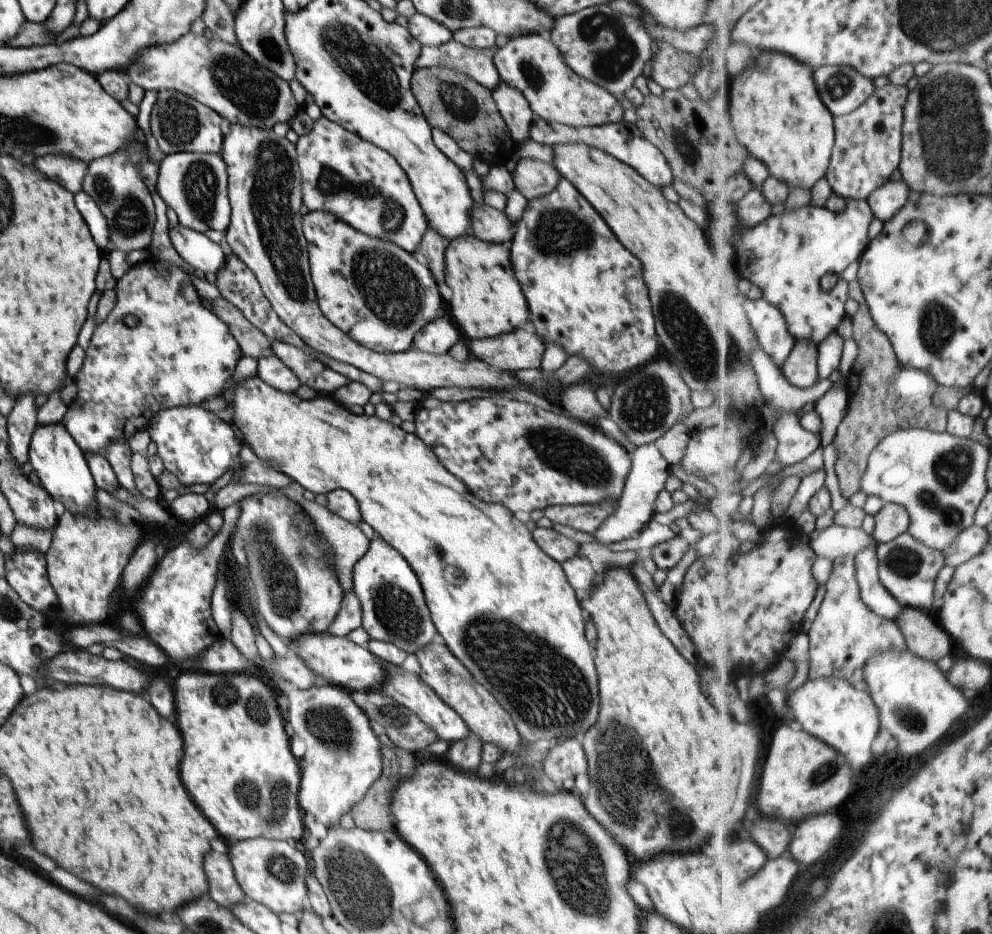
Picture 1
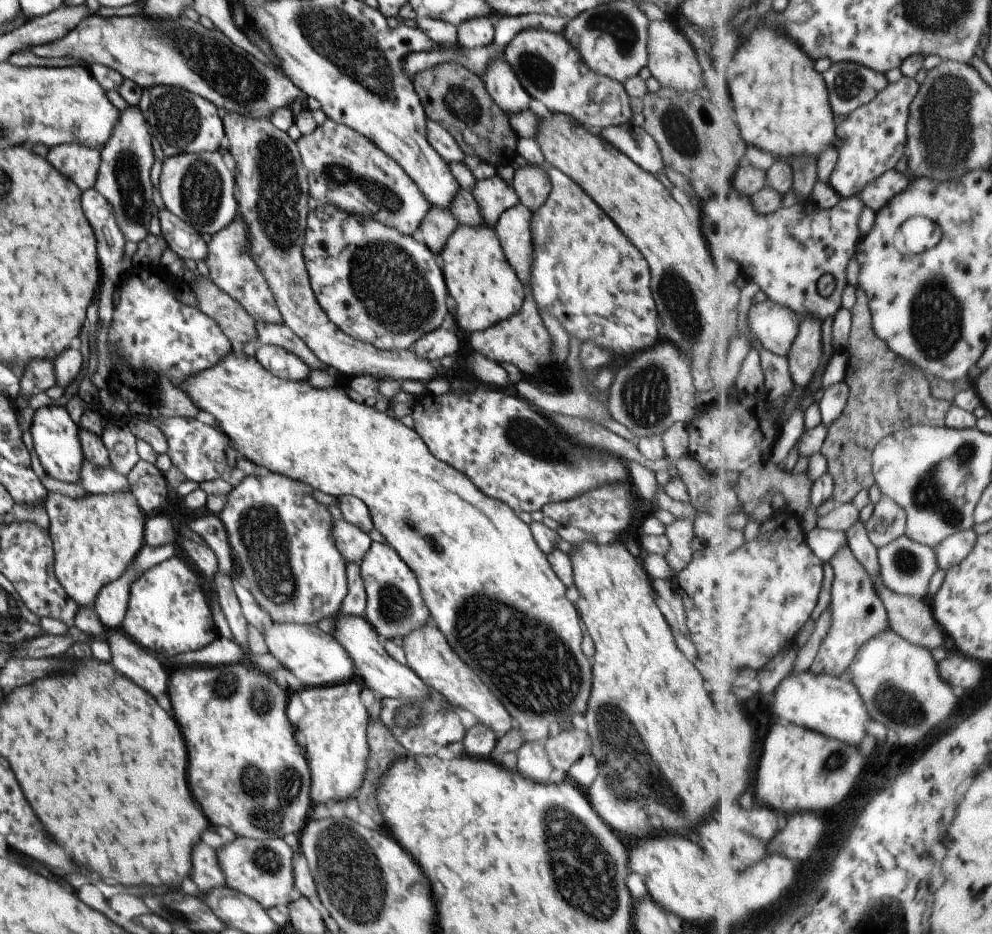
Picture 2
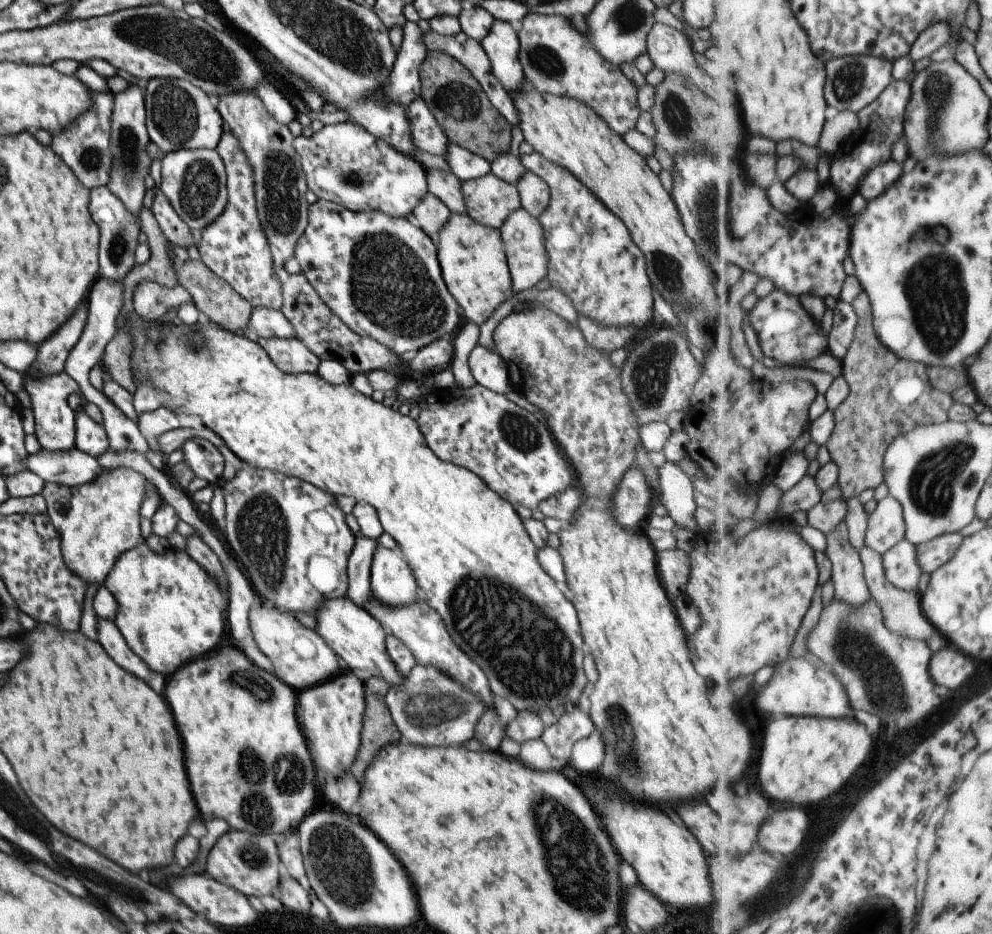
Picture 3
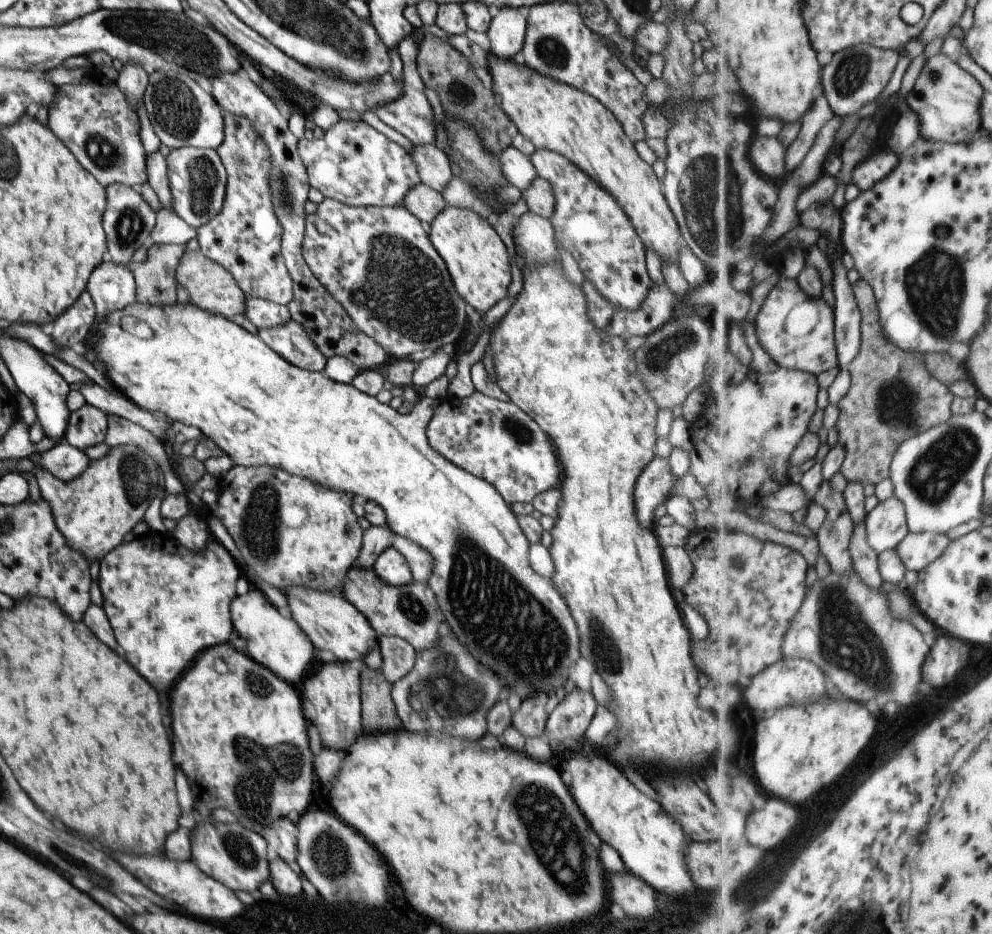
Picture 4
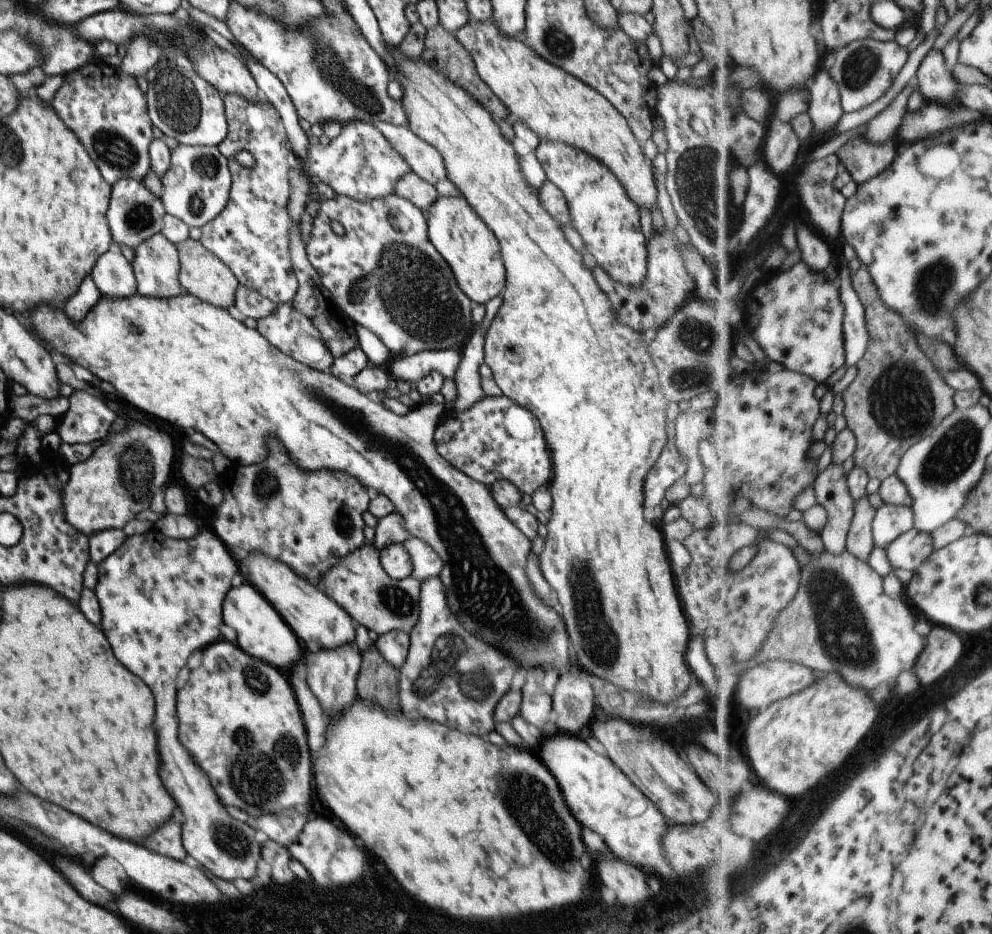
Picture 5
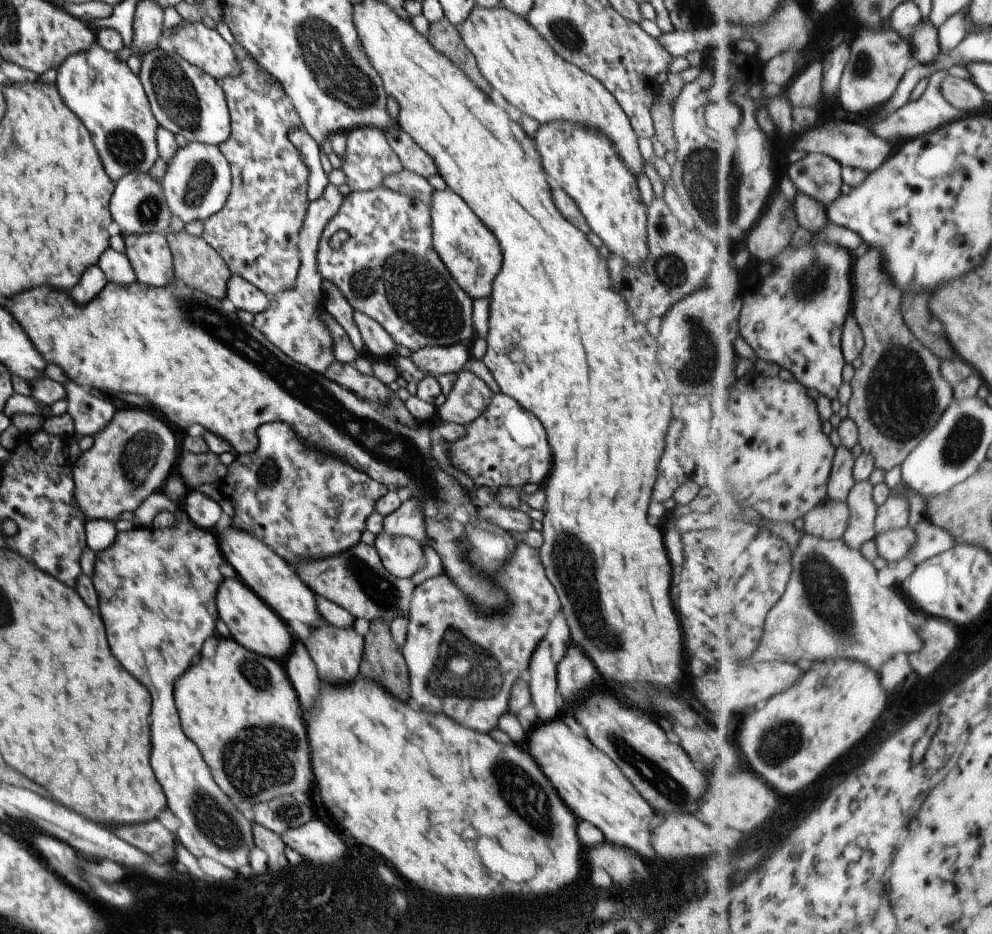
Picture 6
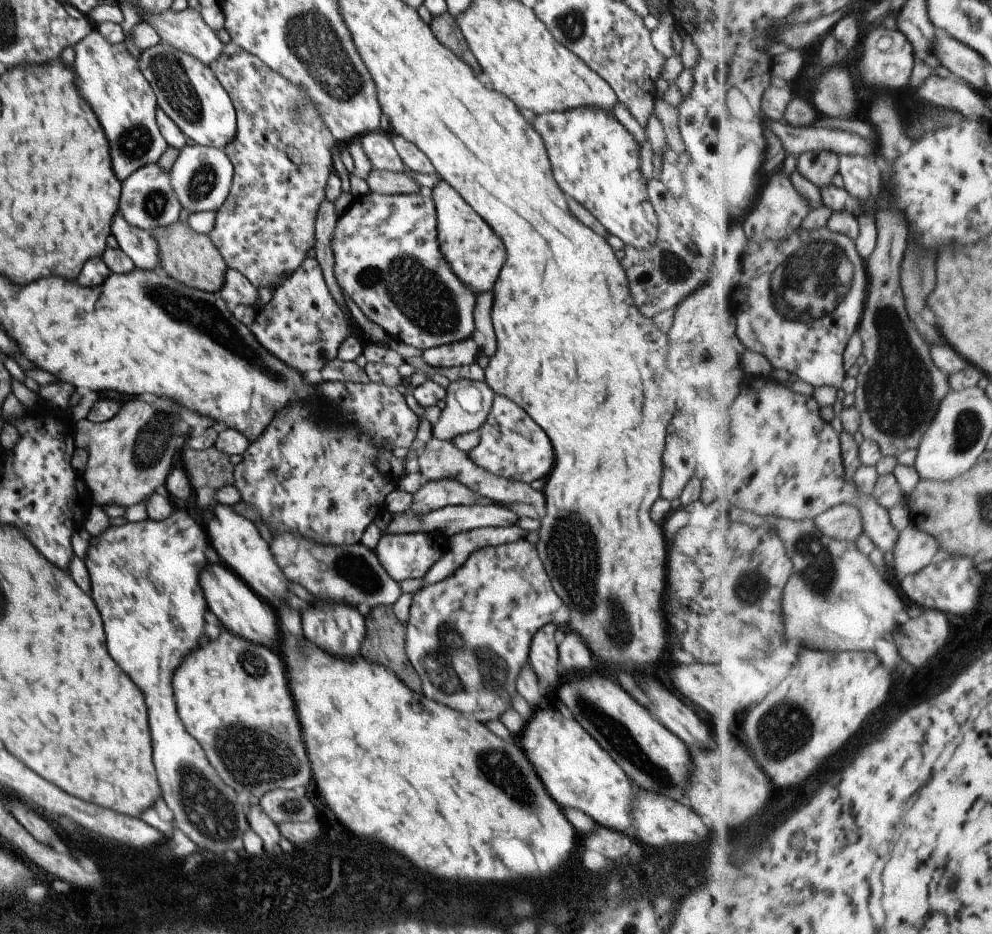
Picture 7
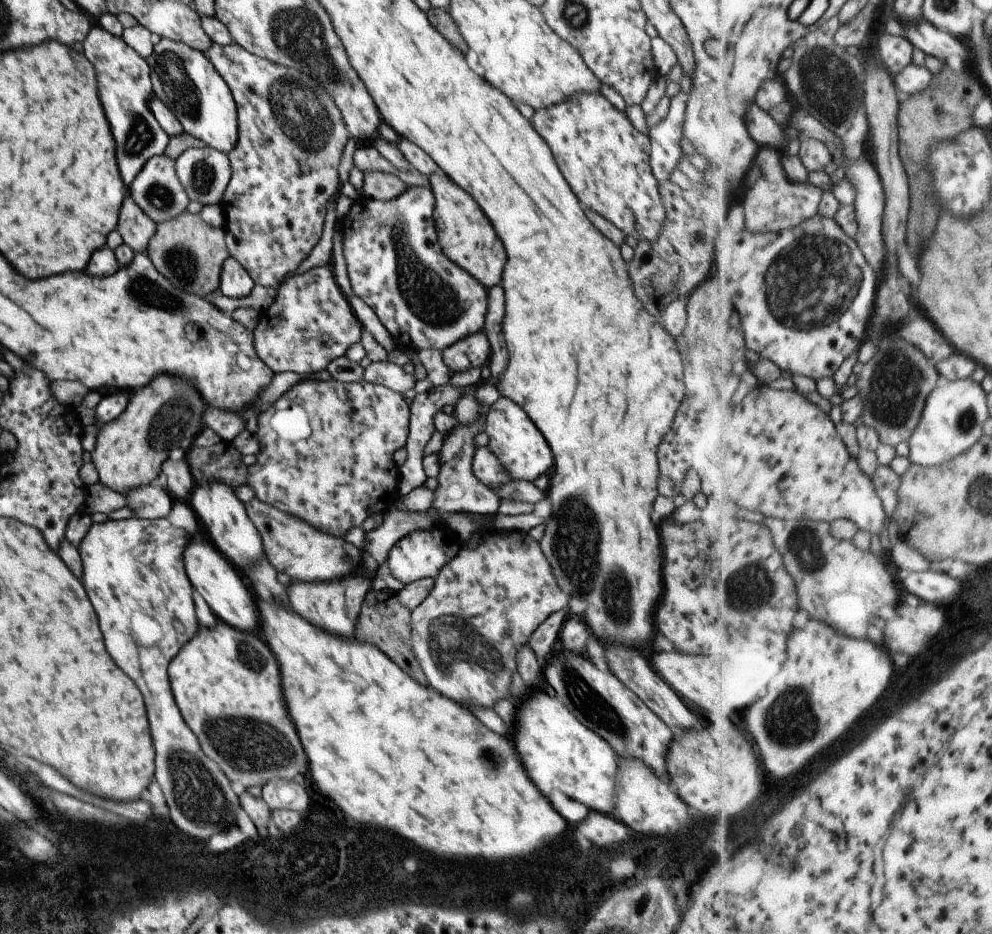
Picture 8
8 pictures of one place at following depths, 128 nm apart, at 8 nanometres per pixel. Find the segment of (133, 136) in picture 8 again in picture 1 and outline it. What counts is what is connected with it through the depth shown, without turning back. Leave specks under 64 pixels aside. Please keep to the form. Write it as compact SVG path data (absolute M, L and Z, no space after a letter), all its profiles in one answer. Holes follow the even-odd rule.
M47 154L34 160L31 166L49 181L61 186L71 195L82 191L82 179L86 172L86 164L66 157Z

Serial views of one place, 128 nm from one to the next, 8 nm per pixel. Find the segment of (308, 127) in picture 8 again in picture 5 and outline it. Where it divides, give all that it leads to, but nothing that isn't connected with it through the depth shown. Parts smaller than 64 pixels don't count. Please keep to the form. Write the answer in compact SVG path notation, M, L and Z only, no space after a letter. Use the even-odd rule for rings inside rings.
M235 94L222 95L224 114L227 122L227 134L216 146L222 157L225 157L226 165L231 176L231 184L228 199L223 210L206 222L201 228L198 241L205 250L209 250L217 257L231 274L238 279L238 284L255 290L273 304L291 302L296 293L297 281L291 262L289 260L289 234L291 234L291 218L287 214L287 198L289 198L289 161L291 151L288 150L280 117L273 104L266 99L259 102L249 102L245 98L239 98ZM246 150L253 156L253 167L242 167L236 160L238 152Z

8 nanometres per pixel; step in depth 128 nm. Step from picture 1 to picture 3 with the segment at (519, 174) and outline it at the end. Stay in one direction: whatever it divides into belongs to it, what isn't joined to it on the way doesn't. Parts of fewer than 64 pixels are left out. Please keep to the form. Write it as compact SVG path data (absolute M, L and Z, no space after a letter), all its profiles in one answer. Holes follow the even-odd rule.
M525 172L514 184L520 206L531 216L538 217L547 206L550 190L547 183L532 172Z

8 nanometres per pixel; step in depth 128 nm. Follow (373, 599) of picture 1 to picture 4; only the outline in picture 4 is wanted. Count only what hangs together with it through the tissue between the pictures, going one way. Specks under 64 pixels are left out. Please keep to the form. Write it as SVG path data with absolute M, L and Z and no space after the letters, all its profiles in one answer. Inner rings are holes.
M393 547L384 548L372 564L375 576L387 586L405 586L412 581L407 561Z

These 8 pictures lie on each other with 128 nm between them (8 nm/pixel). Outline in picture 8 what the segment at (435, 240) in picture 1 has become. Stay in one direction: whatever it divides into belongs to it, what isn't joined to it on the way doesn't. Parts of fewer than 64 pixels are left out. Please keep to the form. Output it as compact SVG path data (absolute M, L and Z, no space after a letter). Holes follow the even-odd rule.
M368 172L363 174L361 194L363 197L388 201L401 194L408 186L394 174Z

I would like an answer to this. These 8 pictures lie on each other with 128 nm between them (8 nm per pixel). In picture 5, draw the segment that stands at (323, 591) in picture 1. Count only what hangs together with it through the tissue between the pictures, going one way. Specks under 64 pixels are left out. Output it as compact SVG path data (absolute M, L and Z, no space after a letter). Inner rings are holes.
M265 442L267 458L251 465L230 464L220 475L216 484L223 497L218 507L210 509L207 517L211 531L220 538L226 548L246 553L261 552L273 560L285 563L297 576L317 586L323 572L337 564L347 554L367 542L363 536L363 512L368 510L372 492L357 486L351 478L327 470L301 472L275 442Z

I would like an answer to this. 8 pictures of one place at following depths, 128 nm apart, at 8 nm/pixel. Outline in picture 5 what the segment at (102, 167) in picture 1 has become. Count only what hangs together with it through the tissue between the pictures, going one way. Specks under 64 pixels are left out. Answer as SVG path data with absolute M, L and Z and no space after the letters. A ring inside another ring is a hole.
M135 36L131 38L126 45L125 54L122 57L120 66L121 70L127 74L127 76L141 76L147 72L147 68L151 68L151 65L155 64L157 60L162 56L163 50L153 44L151 40L147 40L145 36Z

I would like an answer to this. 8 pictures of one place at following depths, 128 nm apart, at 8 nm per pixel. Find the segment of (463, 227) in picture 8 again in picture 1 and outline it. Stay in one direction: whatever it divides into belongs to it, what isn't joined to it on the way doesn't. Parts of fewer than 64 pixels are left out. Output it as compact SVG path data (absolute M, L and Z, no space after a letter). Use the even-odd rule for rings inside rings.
M471 233L449 241L444 253L445 285L451 295L445 304L446 314L459 333L471 339L501 337L528 325L528 309L508 260L507 245L485 243Z

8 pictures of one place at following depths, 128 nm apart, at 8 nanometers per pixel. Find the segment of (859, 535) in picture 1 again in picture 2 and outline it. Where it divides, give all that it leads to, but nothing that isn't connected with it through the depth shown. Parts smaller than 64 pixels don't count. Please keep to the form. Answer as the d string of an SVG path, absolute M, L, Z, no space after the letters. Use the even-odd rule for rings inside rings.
M815 527L807 534L809 547L825 564L830 564L835 554L850 544L847 531Z

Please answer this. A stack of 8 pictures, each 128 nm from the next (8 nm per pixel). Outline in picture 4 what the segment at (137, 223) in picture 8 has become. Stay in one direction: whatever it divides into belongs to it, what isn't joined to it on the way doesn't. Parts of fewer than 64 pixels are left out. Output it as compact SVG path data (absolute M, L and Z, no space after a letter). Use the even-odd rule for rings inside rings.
M151 244L146 246L143 262L133 270L135 300L151 306L176 304L176 285L173 267L183 254L184 246Z

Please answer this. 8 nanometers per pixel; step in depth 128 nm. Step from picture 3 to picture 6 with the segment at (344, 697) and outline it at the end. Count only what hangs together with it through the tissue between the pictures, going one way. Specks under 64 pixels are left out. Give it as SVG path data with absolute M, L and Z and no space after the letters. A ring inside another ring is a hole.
M323 619L323 626L313 630L313 638L311 634L308 636L309 638L305 640L305 648L323 684L329 684L329 686L349 684L359 675L358 668L363 652L364 637L356 632L353 624L347 628L339 628L330 625Z

